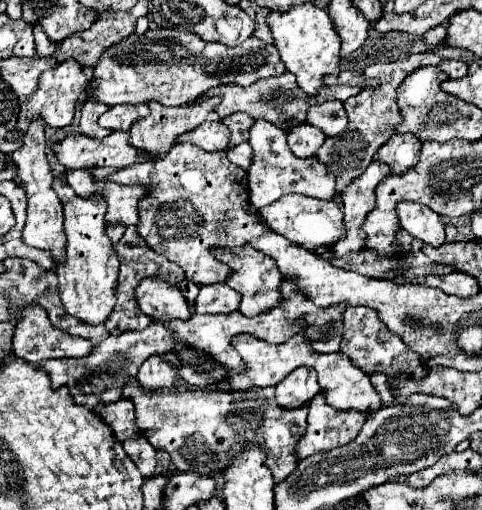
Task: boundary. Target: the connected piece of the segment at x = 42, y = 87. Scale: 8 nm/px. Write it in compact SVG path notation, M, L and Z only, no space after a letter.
M67 59L65 63L57 65L55 69L45 71L41 75L37 91L21 103L21 115L19 115L19 121L17 121L17 131L21 131L21 135L27 133L27 129L29 129L27 123L31 123L35 119L43 119L49 127L71 125L73 119L75 119L77 103L85 95L85 89L87 89L87 77L85 77L81 65L75 59Z

